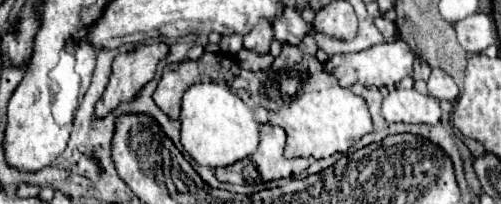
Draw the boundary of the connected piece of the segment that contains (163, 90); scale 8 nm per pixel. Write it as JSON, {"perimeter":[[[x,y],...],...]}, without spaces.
{"perimeter":[[[191,60],[167,64],[163,68],[163,76],[153,94],[153,100],[171,120],[179,118],[181,94],[185,92],[185,88],[189,88],[191,84],[195,84],[201,78],[197,72],[199,72],[197,64]]]}

